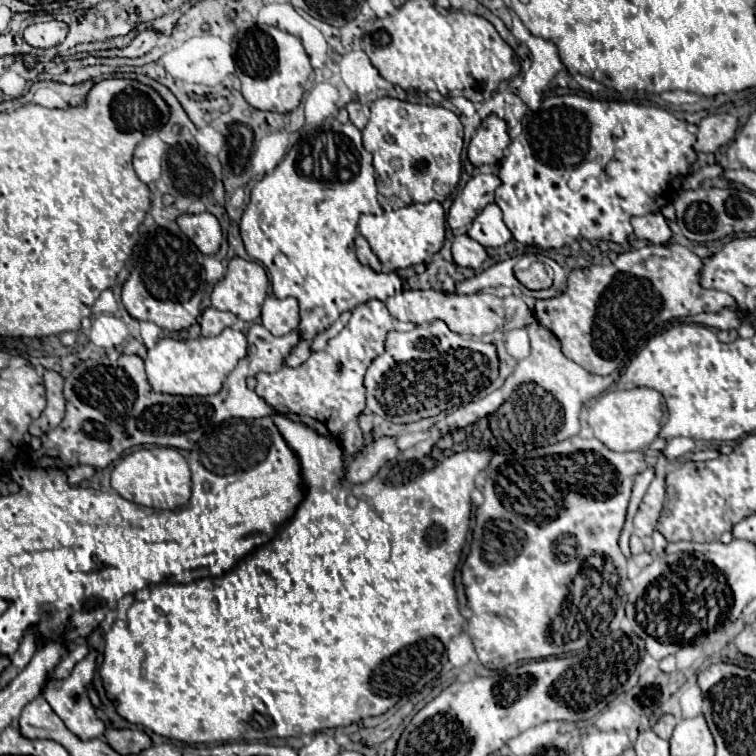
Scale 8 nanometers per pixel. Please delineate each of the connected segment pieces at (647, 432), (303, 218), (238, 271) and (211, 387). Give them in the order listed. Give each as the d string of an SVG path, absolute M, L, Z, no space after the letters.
M632 388L632 390L610 390L598 396L588 410L588 424L594 436L602 440L610 450L632 452L642 450L652 444L664 424L664 398L652 388Z
M328 120L328 122L324 122L324 124L320 124L320 126L314 126L314 128L308 128L308 130L304 130L302 132L302 136L300 136L300 140L290 148L290 152L284 156L284 160L272 170L272 174L266 174L262 180L258 180L256 184L254 184L254 188L252 188L252 192L250 192L250 204L246 206L246 210L244 210L244 214L242 214L242 220L240 220L240 236L242 236L242 240L244 240L244 246L246 246L246 252L250 254L250 258L254 258L254 260L258 260L258 262L262 262L264 264L264 268L268 270L268 274L270 274L270 282L272 282L272 290L274 290L274 294L278 296L278 298L288 298L288 296L294 296L298 302L300 302L300 332L302 332L302 342L298 344L298 348L286 358L286 366L290 366L290 368L296 368L296 366L300 366L300 364L304 364L306 362L306 358L310 356L310 342L314 340L314 336L318 336L320 332L324 332L330 324L334 324L336 320L338 320L338 316L342 314L342 312L346 312L346 310L354 310L358 304L364 304L364 302L368 302L368 300L386 300L386 298L390 298L392 294L400 292L402 290L402 278L400 276L396 276L394 272L380 272L380 274L376 274L374 270L370 270L368 266L362 266L360 262L358 262L358 258L356 258L356 252L354 252L354 238L356 238L356 224L358 224L358 218L362 216L362 214L372 214L372 208L381 208L381 213L383 212L382 207L380 206L377 200L377 186L376 186L376 178L374 178L374 166L372 166L372 158L370 158L370 152L366 152L364 150L364 146L362 146L362 140L360 140L360 130L358 128L354 128L352 124L338 124L338 122L334 122L334 120Z
M232 258L226 276L212 290L212 306L216 310L228 310L244 322L254 322L260 316L266 294L266 270L256 262Z
M226 328L214 338L196 340L172 340L162 338L154 348L148 350L144 360L146 378L152 390L172 396L210 396L218 394L226 376L234 370L238 360L246 356L246 336L238 328Z

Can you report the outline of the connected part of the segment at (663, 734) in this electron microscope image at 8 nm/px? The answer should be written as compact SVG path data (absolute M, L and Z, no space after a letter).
M662 716L662 718L654 724L654 732L656 732L660 738L670 740L670 734L672 734L672 730L674 730L676 724L678 724L678 718L674 718L674 716Z

